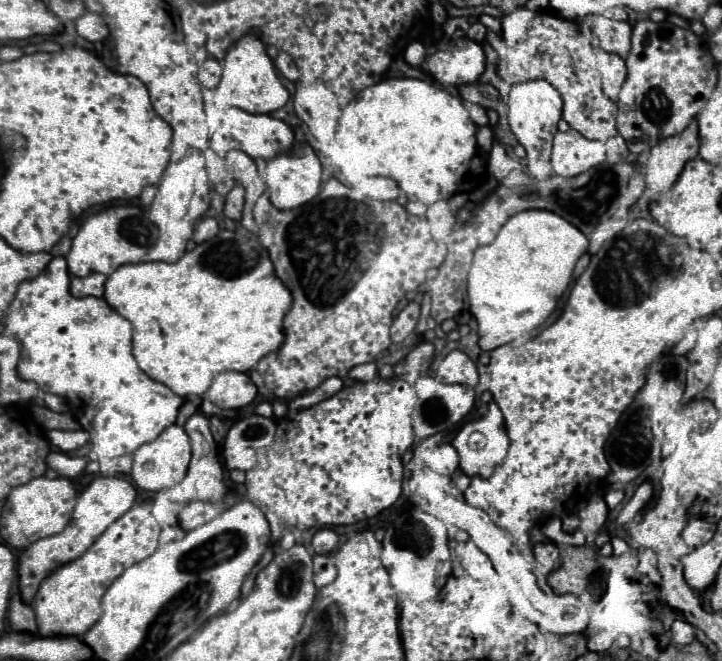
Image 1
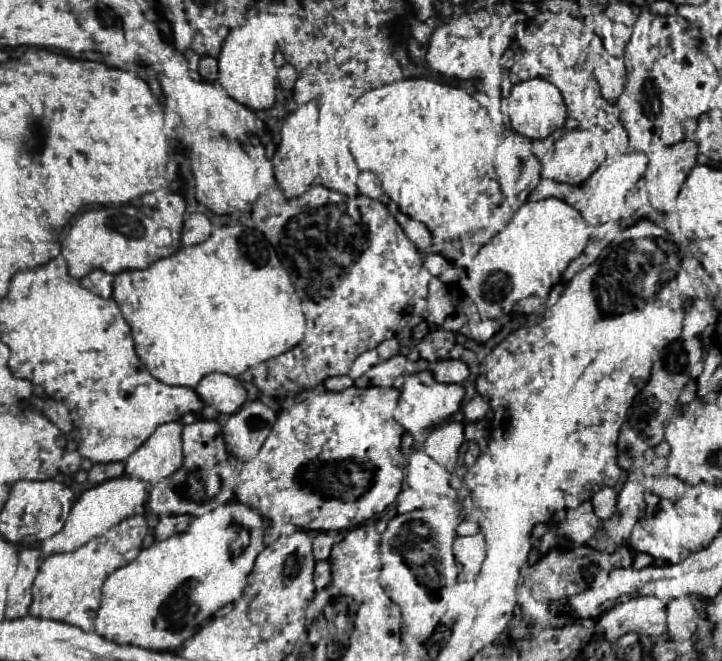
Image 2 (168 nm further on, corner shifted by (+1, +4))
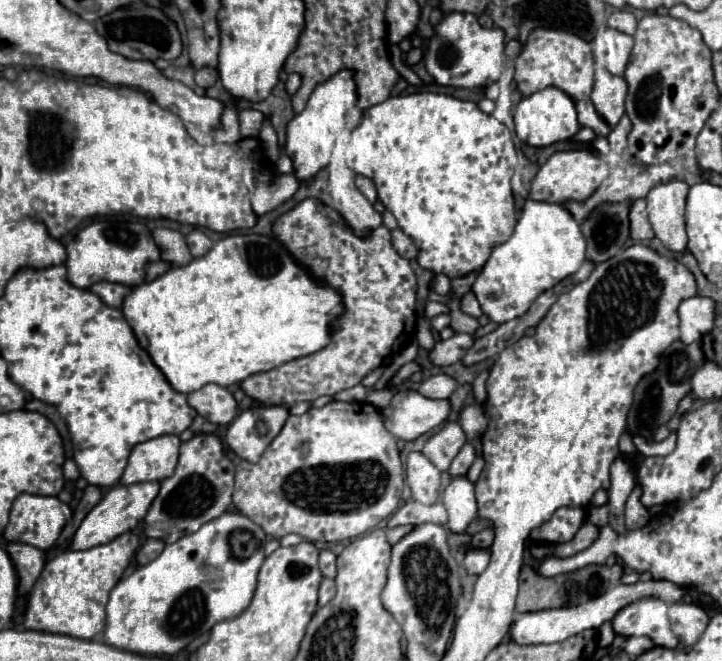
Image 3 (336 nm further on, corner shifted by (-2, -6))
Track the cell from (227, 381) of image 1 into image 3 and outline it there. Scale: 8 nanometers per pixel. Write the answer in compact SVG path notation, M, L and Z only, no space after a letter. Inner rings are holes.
M207 384L201 390L191 392L187 402L199 416L213 424L229 424L237 414L237 402L233 394L219 384Z

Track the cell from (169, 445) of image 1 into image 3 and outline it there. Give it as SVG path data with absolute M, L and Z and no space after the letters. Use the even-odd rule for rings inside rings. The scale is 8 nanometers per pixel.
M173 434L135 444L121 476L121 484L161 482L165 476L171 476L177 466L179 446L181 440Z

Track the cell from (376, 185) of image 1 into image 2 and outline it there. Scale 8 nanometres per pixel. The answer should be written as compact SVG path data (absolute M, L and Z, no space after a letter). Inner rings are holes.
M362 172L358 180L358 192L368 196L368 198L382 198L386 192L382 190L382 184L376 174L372 172Z

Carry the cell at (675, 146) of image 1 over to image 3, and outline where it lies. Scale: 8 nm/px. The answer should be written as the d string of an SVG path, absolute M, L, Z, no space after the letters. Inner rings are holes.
M673 180L669 184L659 184L645 198L647 216L653 226L655 236L661 244L673 252L687 250L687 232L685 232L685 200L689 184Z

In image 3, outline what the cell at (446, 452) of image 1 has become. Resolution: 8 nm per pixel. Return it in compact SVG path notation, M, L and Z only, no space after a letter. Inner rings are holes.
M447 422L437 434L433 434L425 446L423 446L423 454L441 470L447 472L449 464L453 460L453 456L457 456L457 452L461 450L461 446L467 442L465 432L461 430L461 426L457 422Z

